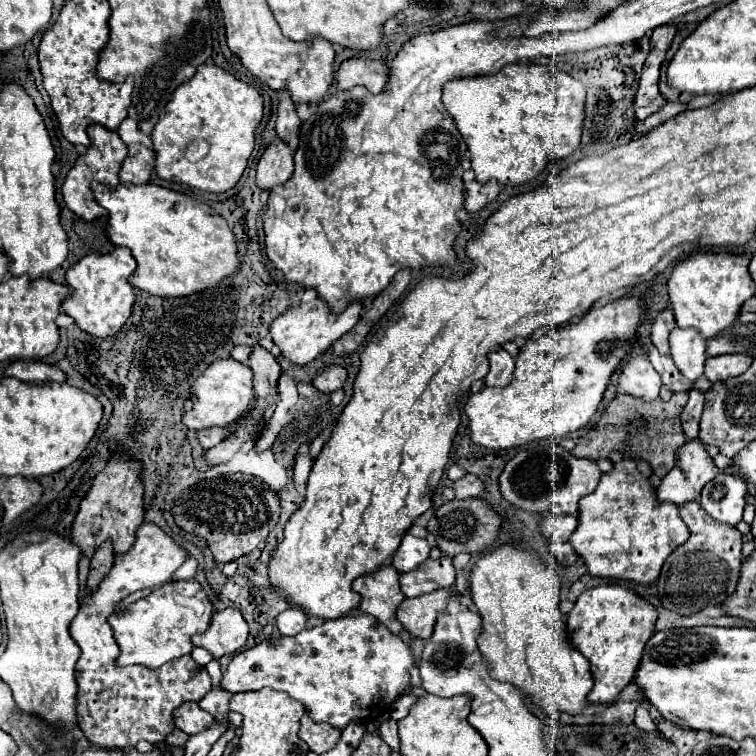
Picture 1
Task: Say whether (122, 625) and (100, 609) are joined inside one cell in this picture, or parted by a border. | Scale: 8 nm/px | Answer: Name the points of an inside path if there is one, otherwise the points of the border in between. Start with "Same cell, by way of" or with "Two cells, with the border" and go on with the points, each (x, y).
Two cells, with the border (114, 610), (112, 615), (109, 615), (108, 622), (113, 628), (115, 641), (120, 649), (119, 656), (115, 661), (118, 665)

